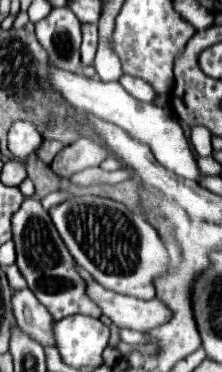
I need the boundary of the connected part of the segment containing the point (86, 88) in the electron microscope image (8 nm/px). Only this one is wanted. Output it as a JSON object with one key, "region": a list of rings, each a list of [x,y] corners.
{"region":[[[51,68],[51,84],[75,108],[91,112],[91,114],[99,116],[101,120],[123,128],[131,138],[149,146],[155,160],[163,168],[175,172],[181,178],[193,180],[193,182],[201,180],[203,174],[197,168],[197,160],[195,160],[193,150],[191,150],[191,146],[189,146],[189,142],[183,134],[179,118],[177,118],[175,112],[171,112],[171,108],[155,108],[153,104],[139,102],[133,96],[129,96],[119,82],[103,82],[103,80],[97,80],[97,78],[87,78],[83,74],[73,74],[73,72],[67,72],[67,70],[57,70],[57,68]]]}

